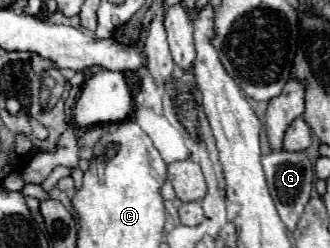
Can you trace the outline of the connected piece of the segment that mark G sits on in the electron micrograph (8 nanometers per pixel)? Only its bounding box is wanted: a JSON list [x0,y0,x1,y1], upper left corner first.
[262,152,314,232]

